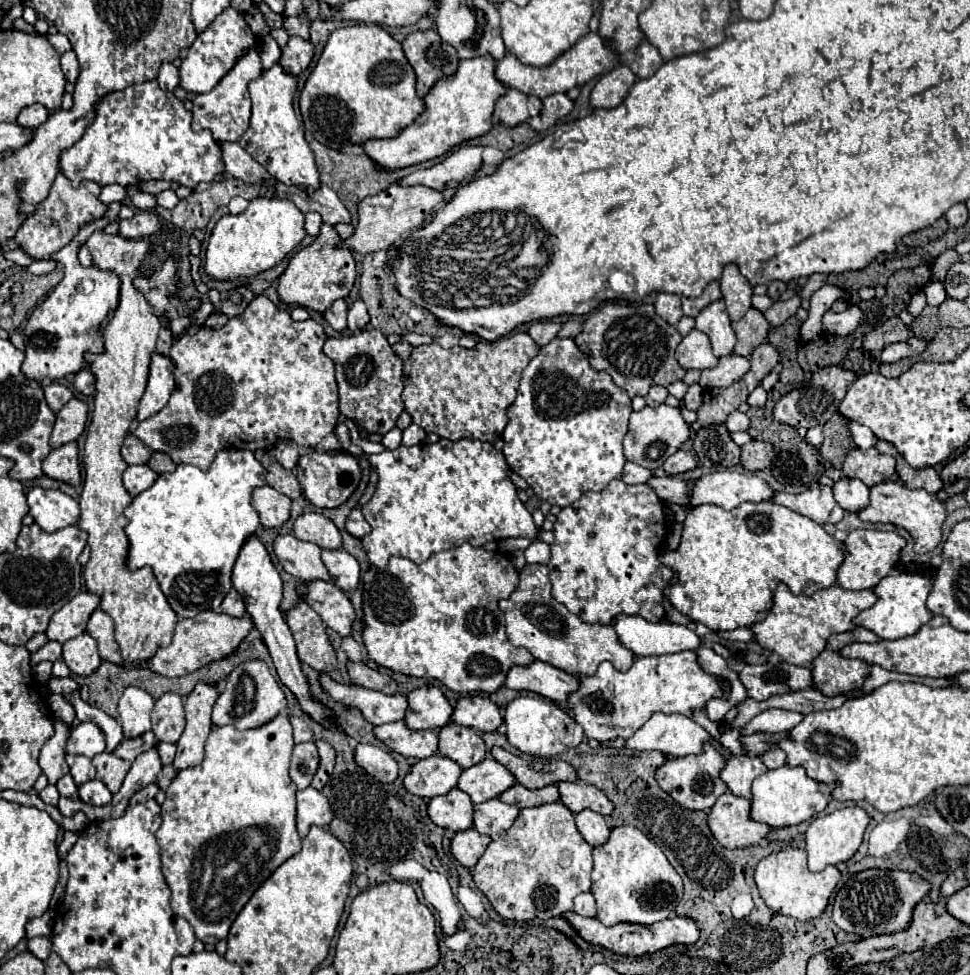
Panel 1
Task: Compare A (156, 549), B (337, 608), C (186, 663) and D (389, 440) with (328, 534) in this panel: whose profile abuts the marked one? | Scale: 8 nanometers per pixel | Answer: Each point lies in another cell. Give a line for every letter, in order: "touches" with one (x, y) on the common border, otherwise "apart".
A: apart
B: apart
C: apart
D: apart

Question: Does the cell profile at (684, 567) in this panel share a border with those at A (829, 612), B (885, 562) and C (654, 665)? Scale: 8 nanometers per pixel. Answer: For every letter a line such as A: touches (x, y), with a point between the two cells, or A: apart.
A: touches (792, 593)
B: touches (842, 562)
C: apart

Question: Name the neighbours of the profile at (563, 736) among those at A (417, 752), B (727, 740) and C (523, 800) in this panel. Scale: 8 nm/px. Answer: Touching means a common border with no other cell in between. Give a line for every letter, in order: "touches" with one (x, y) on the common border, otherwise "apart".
A: apart
B: apart
C: apart

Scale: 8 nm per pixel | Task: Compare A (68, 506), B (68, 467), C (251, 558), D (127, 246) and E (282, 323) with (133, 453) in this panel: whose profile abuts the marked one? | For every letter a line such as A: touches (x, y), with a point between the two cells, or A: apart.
A: apart
B: apart
C: apart
D: touches (121, 449)
E: touches (142, 441)

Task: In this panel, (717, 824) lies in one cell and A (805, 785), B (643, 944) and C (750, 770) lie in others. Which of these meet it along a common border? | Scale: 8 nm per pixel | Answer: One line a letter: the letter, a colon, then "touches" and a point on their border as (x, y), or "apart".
A: touches (757, 820)
B: apart
C: touches (739, 795)

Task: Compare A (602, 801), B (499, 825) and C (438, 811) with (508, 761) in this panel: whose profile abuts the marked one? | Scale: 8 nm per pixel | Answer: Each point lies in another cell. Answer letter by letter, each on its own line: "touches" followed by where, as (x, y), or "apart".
A: touches (567, 781)
B: apart
C: apart

